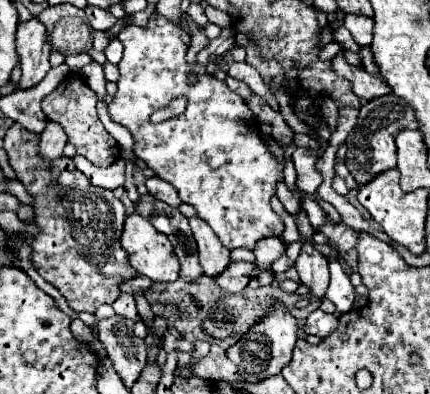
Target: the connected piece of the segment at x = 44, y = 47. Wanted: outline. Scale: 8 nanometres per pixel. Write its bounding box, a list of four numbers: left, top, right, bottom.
[16,16,50,88]

